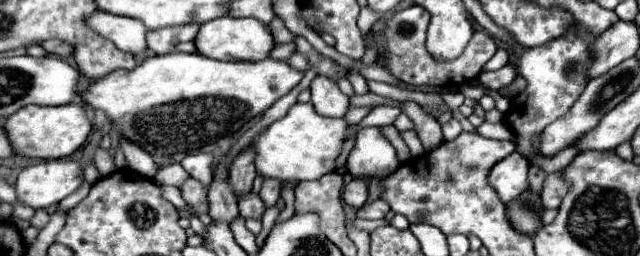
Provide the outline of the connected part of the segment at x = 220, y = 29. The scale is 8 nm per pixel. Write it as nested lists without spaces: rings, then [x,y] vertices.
[[[221,17],[209,21],[207,25],[199,27],[195,43],[199,53],[221,61],[263,61],[269,57],[271,49],[275,47],[275,39],[269,25],[253,17],[241,17],[241,19]]]

